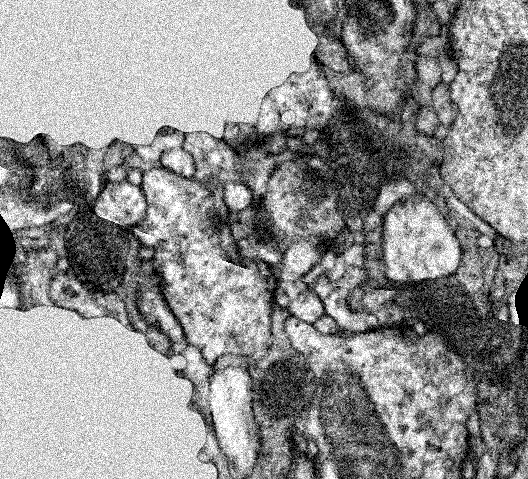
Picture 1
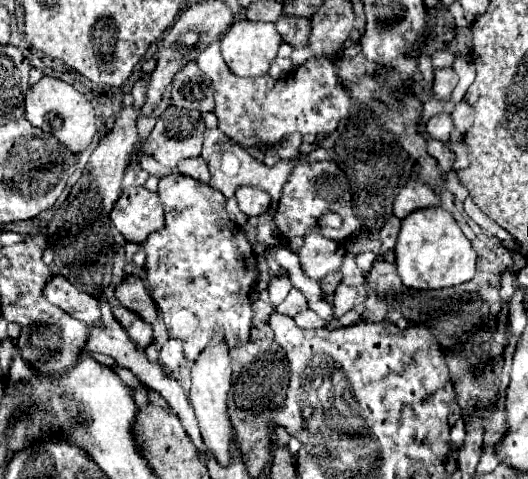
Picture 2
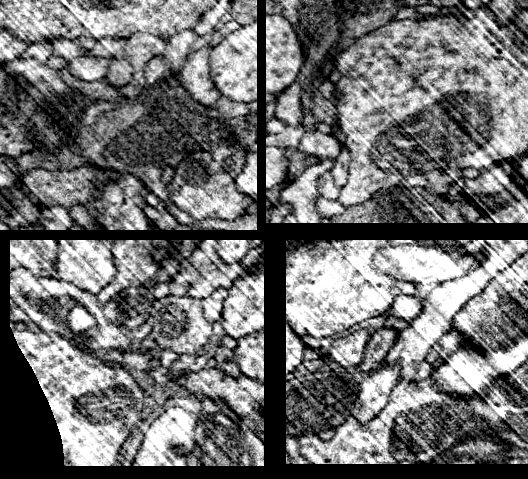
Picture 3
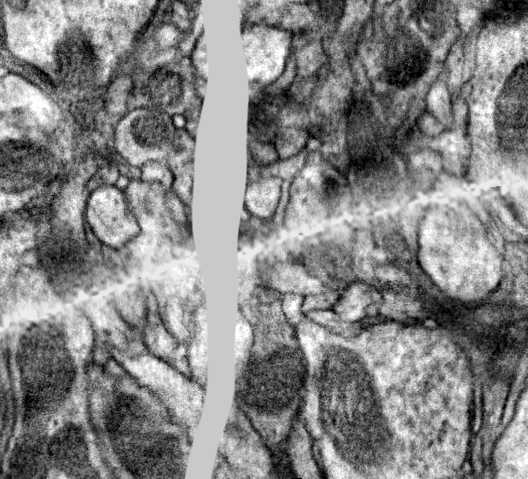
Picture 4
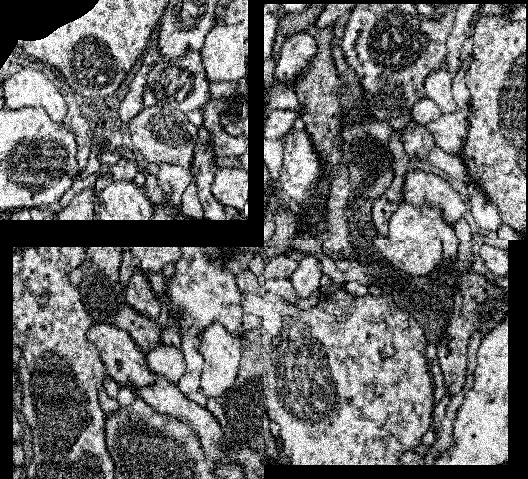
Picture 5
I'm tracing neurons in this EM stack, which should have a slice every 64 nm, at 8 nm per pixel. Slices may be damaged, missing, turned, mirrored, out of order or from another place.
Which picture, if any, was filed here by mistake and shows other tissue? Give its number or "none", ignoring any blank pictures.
none

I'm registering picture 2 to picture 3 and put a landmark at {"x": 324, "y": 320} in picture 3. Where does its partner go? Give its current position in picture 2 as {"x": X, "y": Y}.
{"x": 164, "y": 267}

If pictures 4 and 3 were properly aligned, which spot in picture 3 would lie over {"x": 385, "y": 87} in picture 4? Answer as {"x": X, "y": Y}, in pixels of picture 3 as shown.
{"x": 88, "y": 131}

